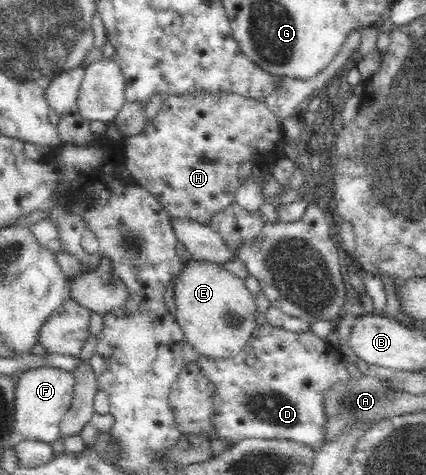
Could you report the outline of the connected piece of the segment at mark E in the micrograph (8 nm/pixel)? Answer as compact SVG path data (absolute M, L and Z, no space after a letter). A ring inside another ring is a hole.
M186 259L173 276L174 303L172 308L179 327L185 334L185 342L202 357L234 357L246 346L254 333L256 323L255 295L246 289L244 279L236 277L232 271L224 269L218 262L210 260Z

